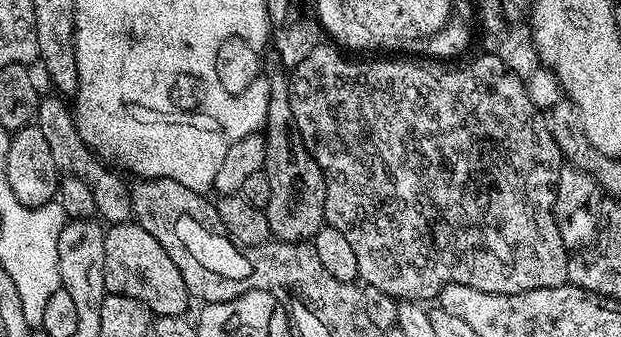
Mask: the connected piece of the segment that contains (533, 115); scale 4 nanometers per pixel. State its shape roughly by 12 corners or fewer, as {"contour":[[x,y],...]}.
{"contour":[[322,42],[327,227],[397,301],[568,283],[564,155],[503,55]]}

